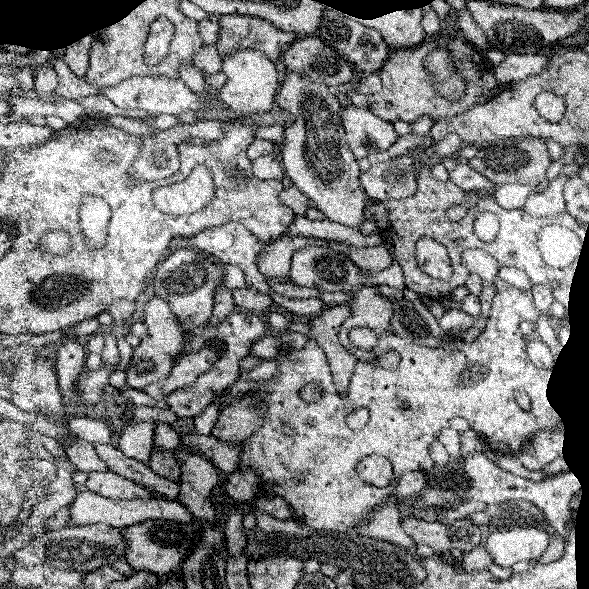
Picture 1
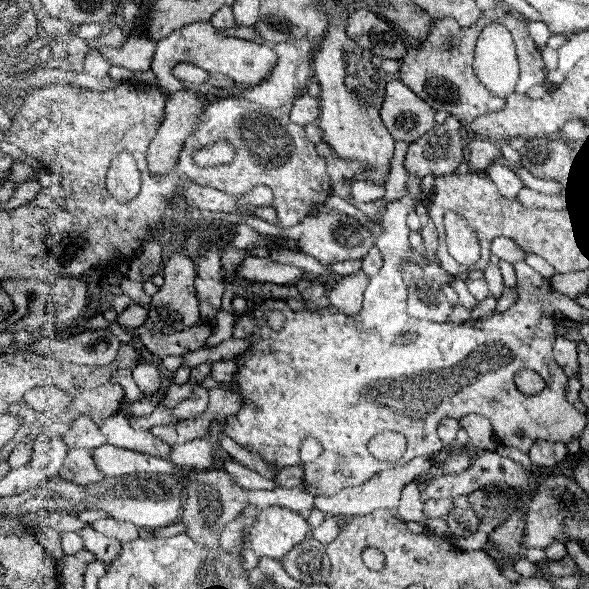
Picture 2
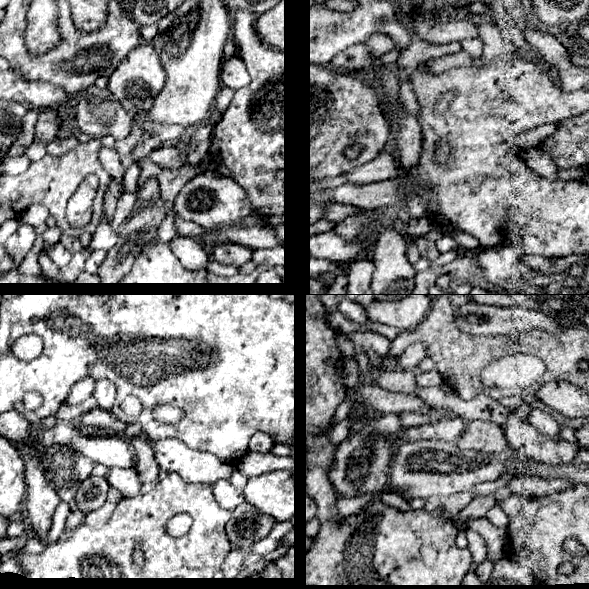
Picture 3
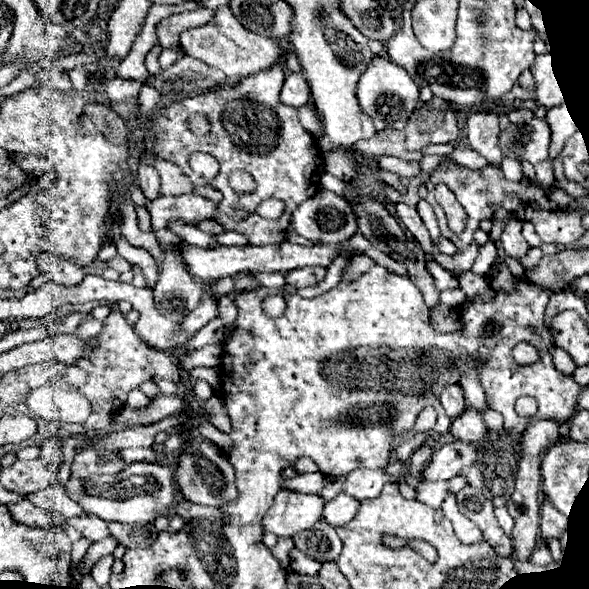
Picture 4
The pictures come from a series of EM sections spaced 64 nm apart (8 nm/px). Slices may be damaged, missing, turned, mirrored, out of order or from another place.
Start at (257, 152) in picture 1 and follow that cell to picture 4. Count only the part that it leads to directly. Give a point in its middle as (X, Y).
(296, 91)

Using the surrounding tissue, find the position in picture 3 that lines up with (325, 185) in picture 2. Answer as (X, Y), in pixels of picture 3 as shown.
(216, 151)

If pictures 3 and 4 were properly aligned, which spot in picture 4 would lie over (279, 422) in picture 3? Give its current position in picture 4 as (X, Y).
(282, 444)

